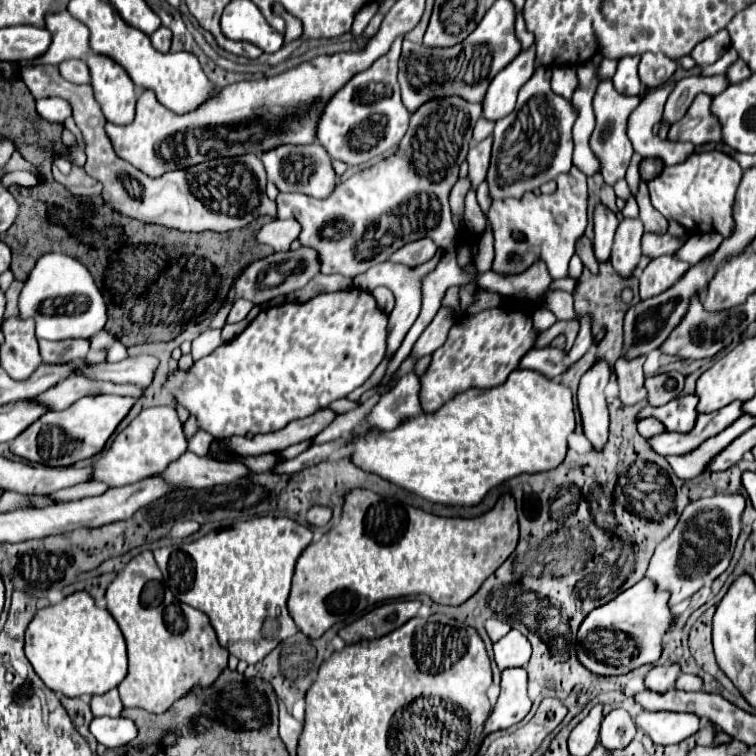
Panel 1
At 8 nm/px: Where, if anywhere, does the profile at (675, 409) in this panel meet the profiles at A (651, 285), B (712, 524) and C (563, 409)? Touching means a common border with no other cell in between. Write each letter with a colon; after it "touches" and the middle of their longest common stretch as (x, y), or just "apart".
A: apart
B: apart
C: apart

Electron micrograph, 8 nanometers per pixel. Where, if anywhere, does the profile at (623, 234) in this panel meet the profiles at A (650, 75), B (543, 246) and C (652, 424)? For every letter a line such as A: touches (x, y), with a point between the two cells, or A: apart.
A: apart
B: apart
C: apart

